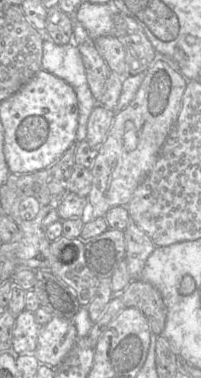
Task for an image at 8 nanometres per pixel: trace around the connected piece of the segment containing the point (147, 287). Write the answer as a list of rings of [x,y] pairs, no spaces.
[[[131,281],[120,293],[113,295],[104,312],[87,335],[98,341],[109,323],[124,309],[139,309],[147,318],[151,331],[160,336],[166,325],[167,308],[161,293],[150,283]]]

